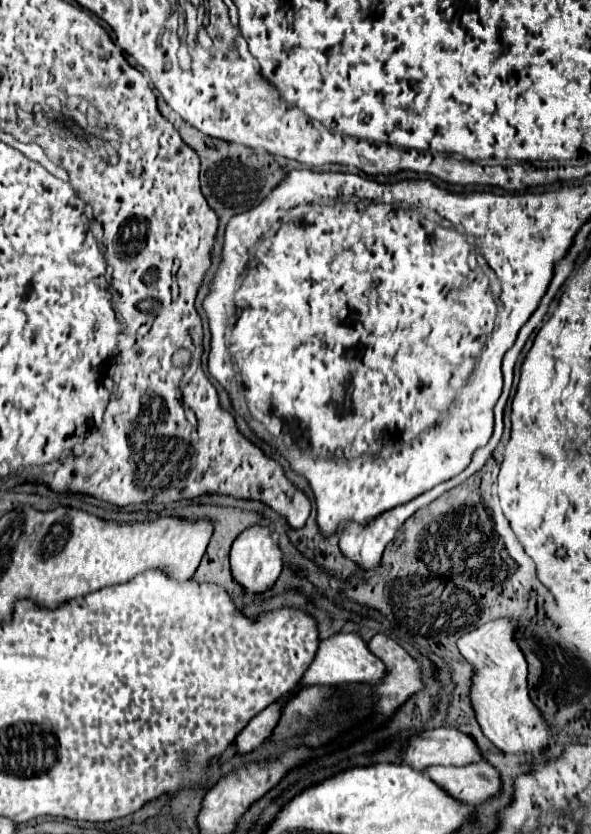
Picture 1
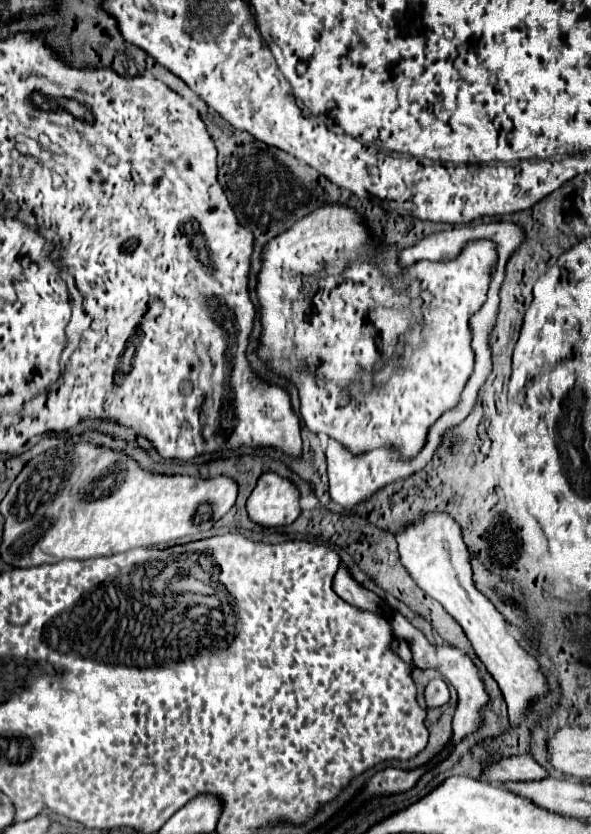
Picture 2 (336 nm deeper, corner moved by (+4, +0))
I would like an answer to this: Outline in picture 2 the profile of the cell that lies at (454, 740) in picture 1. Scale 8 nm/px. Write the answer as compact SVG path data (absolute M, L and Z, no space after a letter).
M516 755L506 757L496 765L488 765L482 779L494 785L502 785L506 781L540 781L544 777L548 777L548 771L530 755Z

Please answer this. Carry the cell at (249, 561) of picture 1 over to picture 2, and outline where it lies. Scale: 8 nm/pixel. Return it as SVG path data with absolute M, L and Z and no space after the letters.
M266 471L246 503L254 523L276 527L290 525L300 515L300 491L290 481L274 471Z

